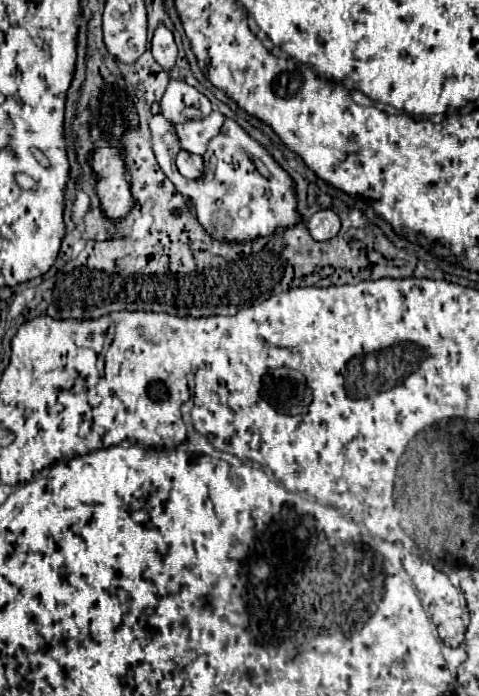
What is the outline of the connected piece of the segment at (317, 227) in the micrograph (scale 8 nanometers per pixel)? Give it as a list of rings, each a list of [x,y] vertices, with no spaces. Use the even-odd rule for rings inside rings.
[[[322,209],[308,219],[308,231],[316,241],[328,241],[340,231],[340,217],[332,209]]]

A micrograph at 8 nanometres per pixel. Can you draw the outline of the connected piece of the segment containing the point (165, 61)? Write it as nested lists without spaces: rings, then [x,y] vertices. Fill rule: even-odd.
[[[160,23],[154,31],[154,37],[152,37],[152,55],[154,59],[164,67],[164,69],[170,69],[178,57],[178,47],[174,43],[174,35],[172,31]]]

